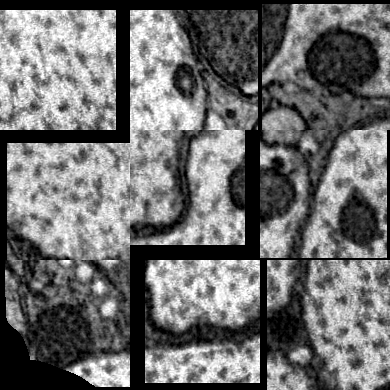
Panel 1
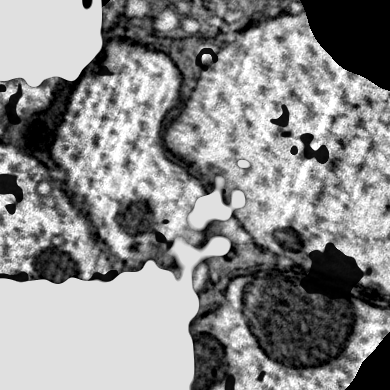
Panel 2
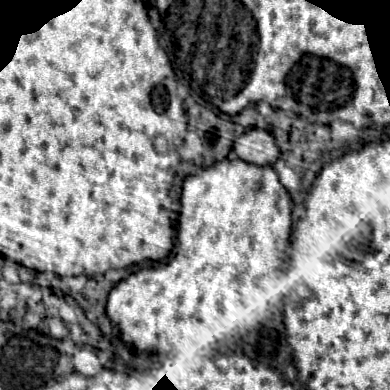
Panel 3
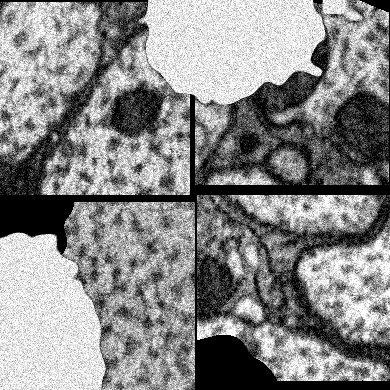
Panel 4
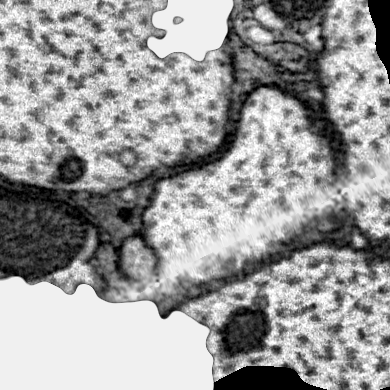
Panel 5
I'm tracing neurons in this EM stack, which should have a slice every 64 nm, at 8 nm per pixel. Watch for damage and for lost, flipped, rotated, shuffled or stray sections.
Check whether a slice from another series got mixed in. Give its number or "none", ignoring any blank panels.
none

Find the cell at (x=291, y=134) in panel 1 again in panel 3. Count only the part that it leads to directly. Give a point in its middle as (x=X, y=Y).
(x=258, y=147)

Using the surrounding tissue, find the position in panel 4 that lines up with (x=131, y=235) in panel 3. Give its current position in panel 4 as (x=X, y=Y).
(x=335, y=209)

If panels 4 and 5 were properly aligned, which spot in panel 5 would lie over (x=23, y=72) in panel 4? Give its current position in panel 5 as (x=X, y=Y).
(x=242, y=202)

